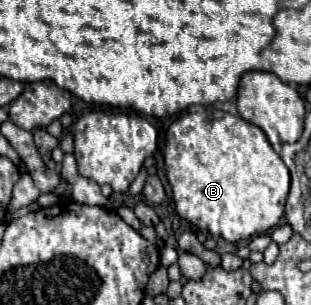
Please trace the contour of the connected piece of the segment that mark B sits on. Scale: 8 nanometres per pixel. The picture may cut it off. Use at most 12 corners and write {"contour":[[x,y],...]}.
{"contour":[[180,115],[164,163],[178,215],[226,241],[284,215],[264,131]]}

